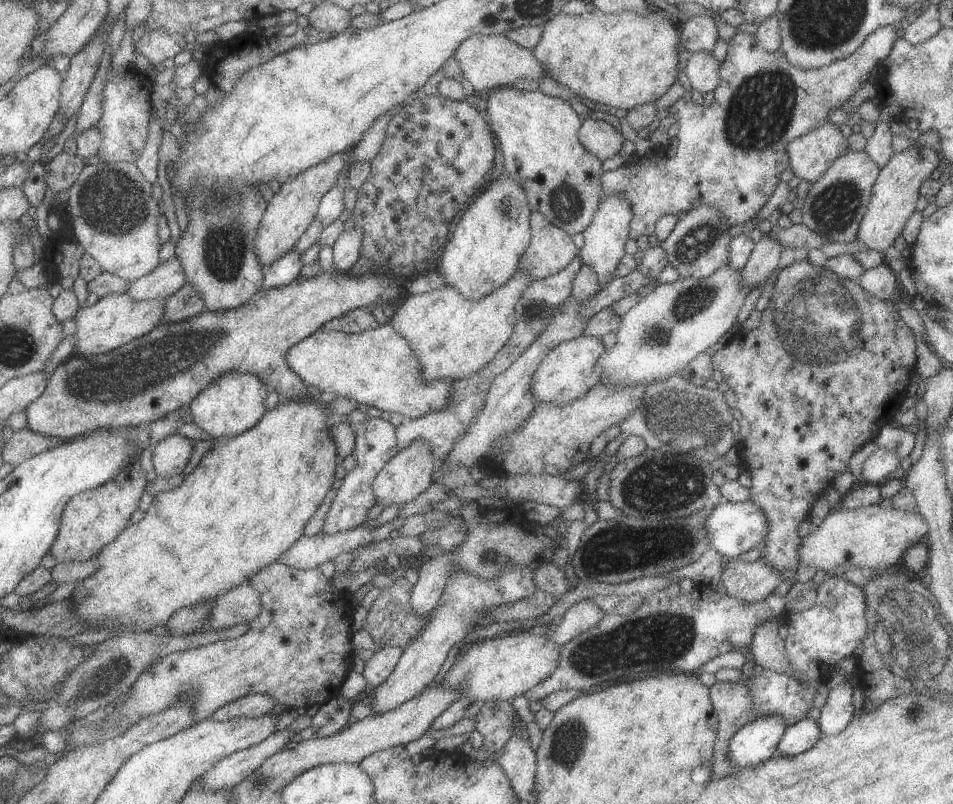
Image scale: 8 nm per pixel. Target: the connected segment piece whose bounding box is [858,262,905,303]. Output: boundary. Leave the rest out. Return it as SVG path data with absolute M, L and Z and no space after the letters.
M886 262L865 270L858 282L866 292L882 300L896 303L901 298L899 294L905 294L900 292L902 288L898 276Z

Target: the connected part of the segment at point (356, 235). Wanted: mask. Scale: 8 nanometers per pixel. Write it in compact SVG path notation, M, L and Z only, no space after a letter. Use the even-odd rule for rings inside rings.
M354 227L344 231L333 244L333 262L335 270L348 272L361 257L364 231Z

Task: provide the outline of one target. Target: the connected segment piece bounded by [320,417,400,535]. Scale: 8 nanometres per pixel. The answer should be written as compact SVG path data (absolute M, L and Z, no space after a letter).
M373 417L368 418L364 423L354 425L354 428L355 447L352 455L356 457L357 465L343 478L320 533L331 535L347 531L363 525L369 519L368 510L378 503L373 491L374 479L388 460L400 450L396 436L397 428L390 421Z

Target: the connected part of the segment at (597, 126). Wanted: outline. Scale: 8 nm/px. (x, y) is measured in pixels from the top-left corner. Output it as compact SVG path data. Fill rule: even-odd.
M586 117L578 131L579 141L601 161L612 158L624 144L622 131L604 120Z

